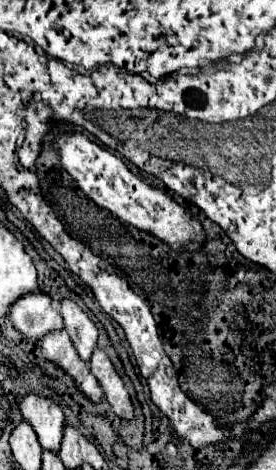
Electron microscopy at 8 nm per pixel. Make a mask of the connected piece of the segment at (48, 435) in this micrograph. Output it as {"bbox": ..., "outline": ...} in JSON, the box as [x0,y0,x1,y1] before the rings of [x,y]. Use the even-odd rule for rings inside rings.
{"bbox":[19,394,65,452],"outline":[[[27,394],[21,400],[19,408],[21,408],[23,418],[29,420],[29,424],[37,432],[39,444],[45,450],[59,452],[63,426],[65,426],[63,408],[55,400],[39,396],[39,394]]]}

